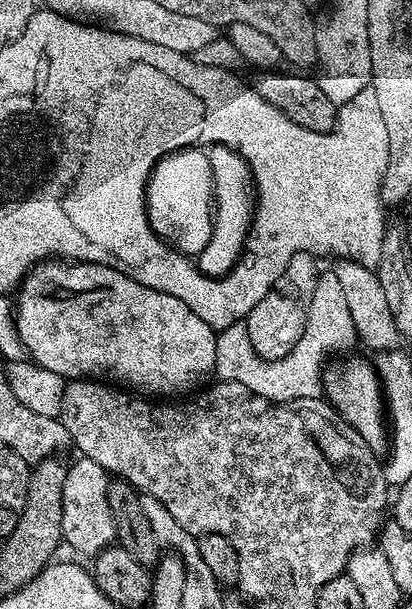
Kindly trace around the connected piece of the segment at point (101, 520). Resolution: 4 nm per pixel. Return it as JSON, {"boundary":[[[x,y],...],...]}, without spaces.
{"boundary":[[[83,457],[76,458],[75,463],[71,462],[66,468],[66,480],[64,481],[64,503],[62,505],[62,538],[65,546],[72,550],[79,551],[82,555],[93,557],[105,547],[115,542],[114,518],[112,509],[108,509],[108,485],[111,476],[97,463]]]}

